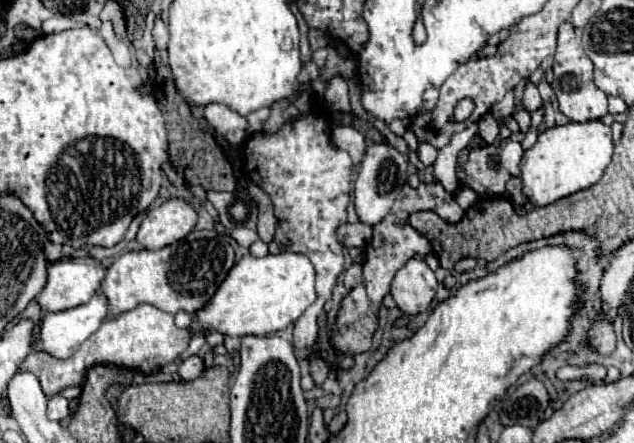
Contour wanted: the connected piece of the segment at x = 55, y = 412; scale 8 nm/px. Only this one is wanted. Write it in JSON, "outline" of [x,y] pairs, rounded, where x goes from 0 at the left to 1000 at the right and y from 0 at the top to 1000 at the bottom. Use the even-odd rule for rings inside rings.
{"outline":[[[98,892],[79,896],[79,901],[76,901],[76,946],[82,946],[82,950],[98,950],[98,946],[104,946],[104,941],[110,937],[107,910],[110,910],[110,905],[107,905],[104,896],[98,896]]]}

